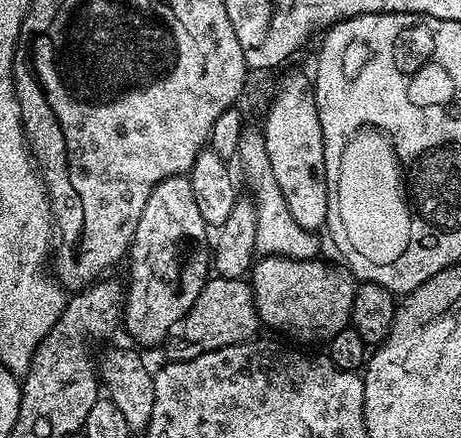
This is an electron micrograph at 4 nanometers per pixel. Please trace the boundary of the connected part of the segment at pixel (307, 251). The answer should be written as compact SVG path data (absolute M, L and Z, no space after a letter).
M244 127L240 134L237 163L243 167L243 176L251 187L257 214L256 253L264 256L284 256L289 259L313 260L320 255L319 240L314 231L297 226L293 222L293 214L289 214L289 206L285 206L285 198L277 186L277 178L273 178L273 166L269 162L269 154L265 150L265 138L258 127Z

